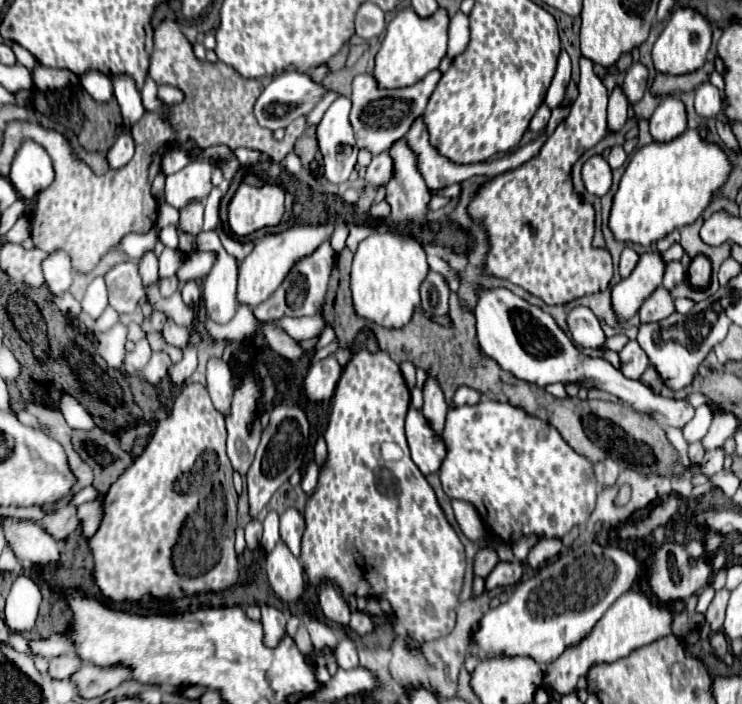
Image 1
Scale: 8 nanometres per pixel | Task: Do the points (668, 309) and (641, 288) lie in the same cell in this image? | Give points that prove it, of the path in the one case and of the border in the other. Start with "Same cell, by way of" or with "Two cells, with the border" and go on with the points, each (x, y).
Two cells, with the border (638, 313), (640, 307), (644, 304), (644, 301), (648, 297), (650, 297), (650, 295), (652, 295), (652, 293), (658, 287), (661, 286)

